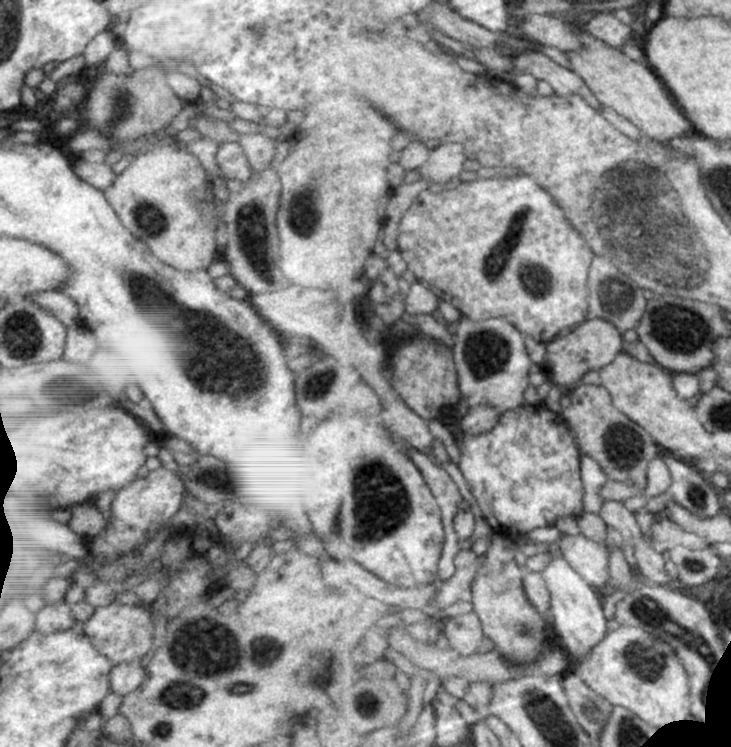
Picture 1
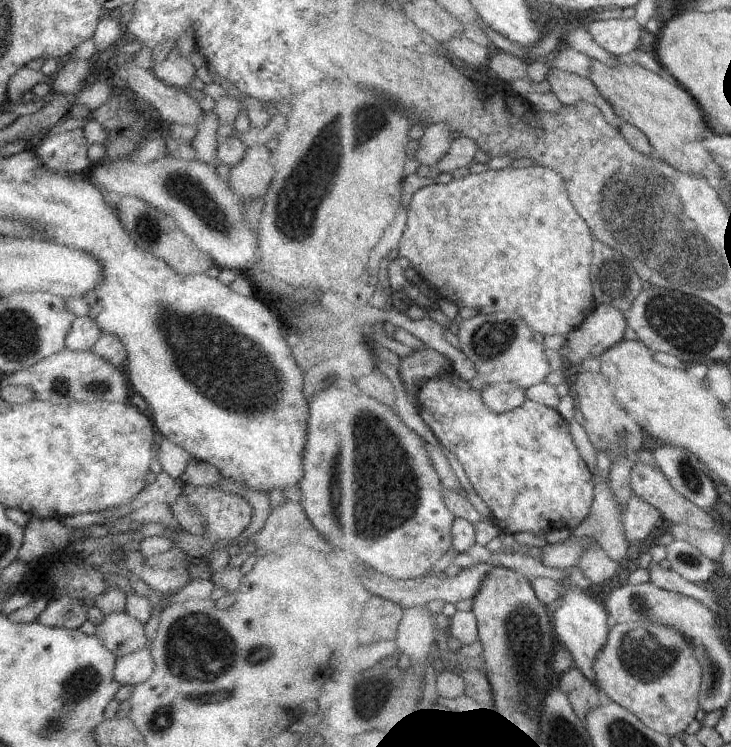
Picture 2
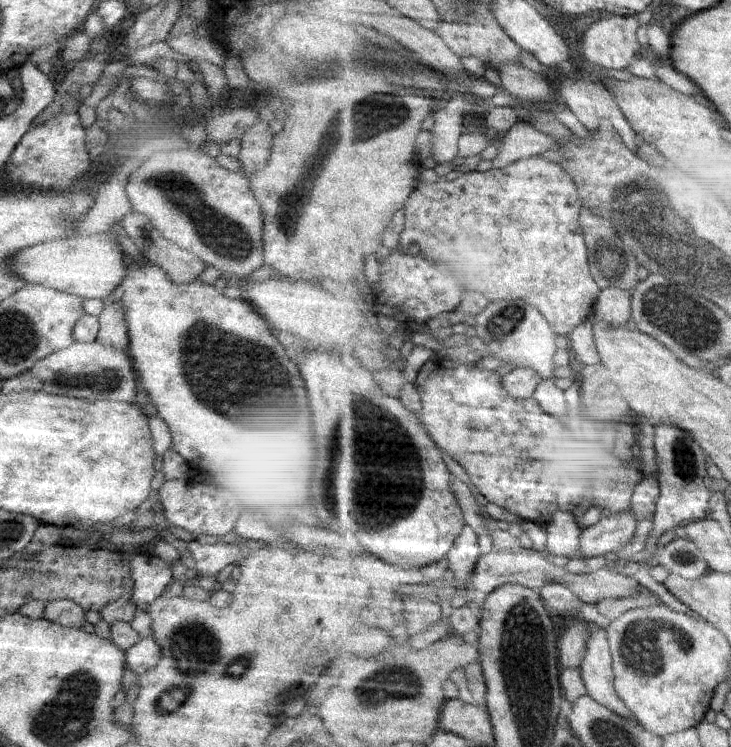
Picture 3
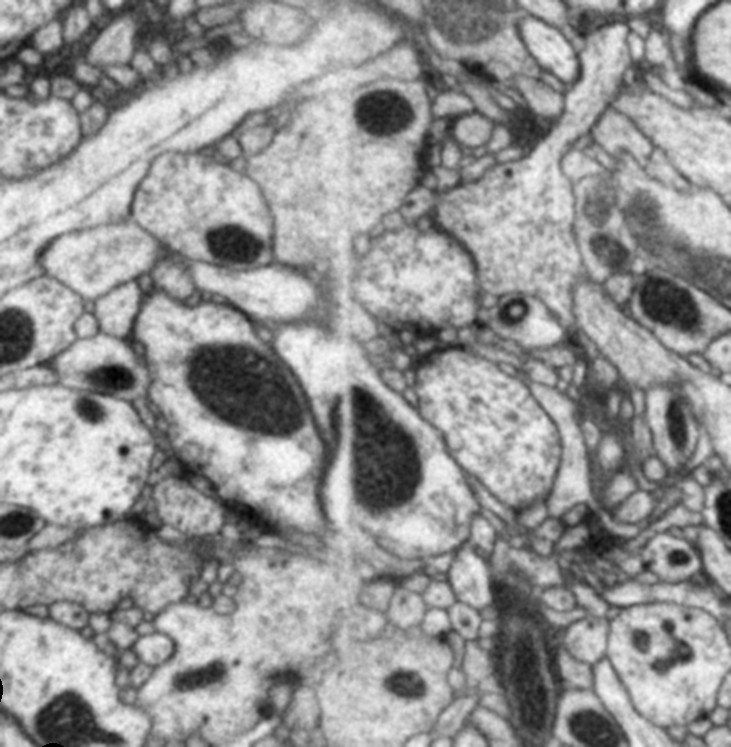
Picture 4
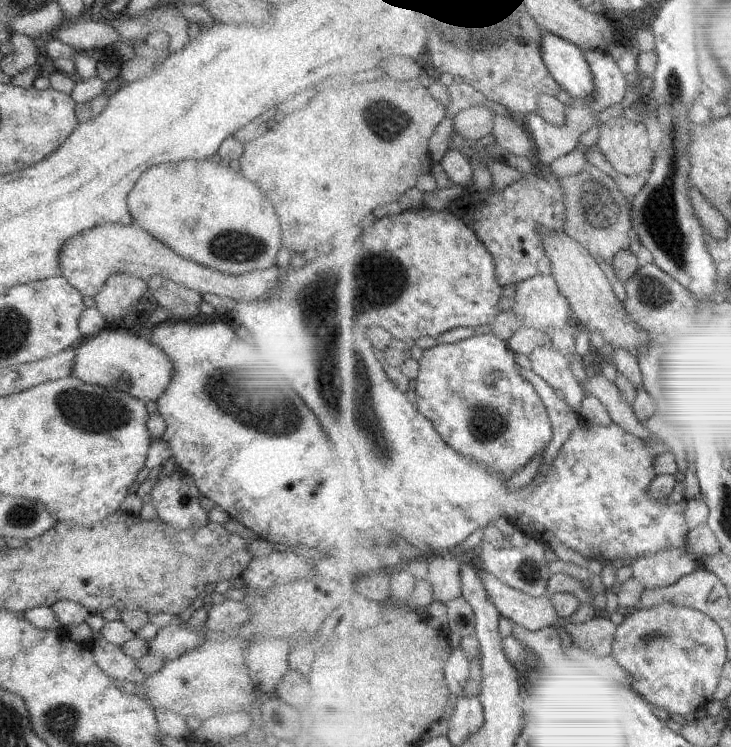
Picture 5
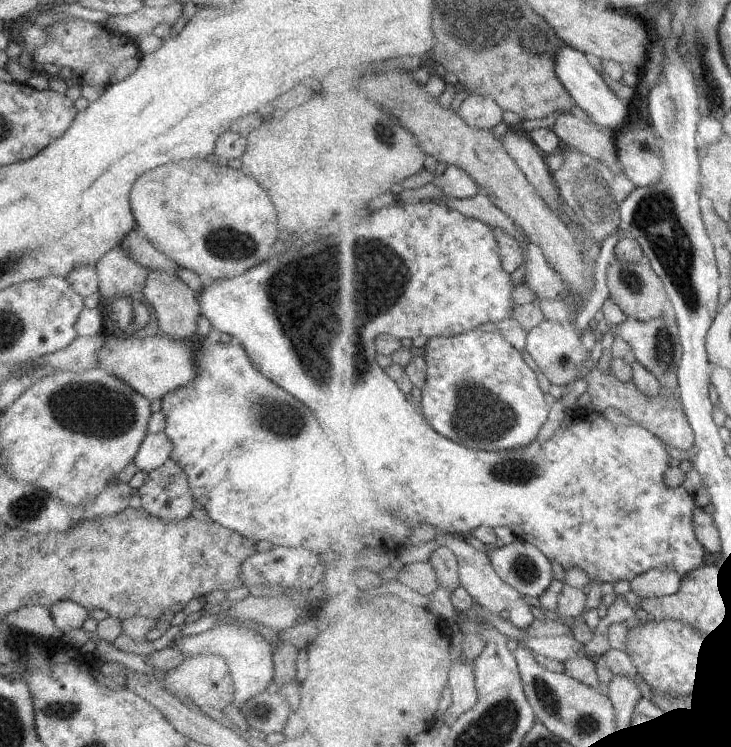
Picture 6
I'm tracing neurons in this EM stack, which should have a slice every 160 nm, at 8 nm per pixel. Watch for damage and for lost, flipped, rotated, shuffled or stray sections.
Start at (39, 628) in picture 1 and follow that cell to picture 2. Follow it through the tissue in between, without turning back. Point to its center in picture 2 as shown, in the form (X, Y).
(67, 613)

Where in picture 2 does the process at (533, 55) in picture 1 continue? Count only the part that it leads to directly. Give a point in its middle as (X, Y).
(571, 89)

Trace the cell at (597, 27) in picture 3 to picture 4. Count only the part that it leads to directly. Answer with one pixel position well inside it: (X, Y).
(519, 219)

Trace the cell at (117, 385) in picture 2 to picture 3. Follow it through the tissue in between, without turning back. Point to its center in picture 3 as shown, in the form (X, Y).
(88, 370)

